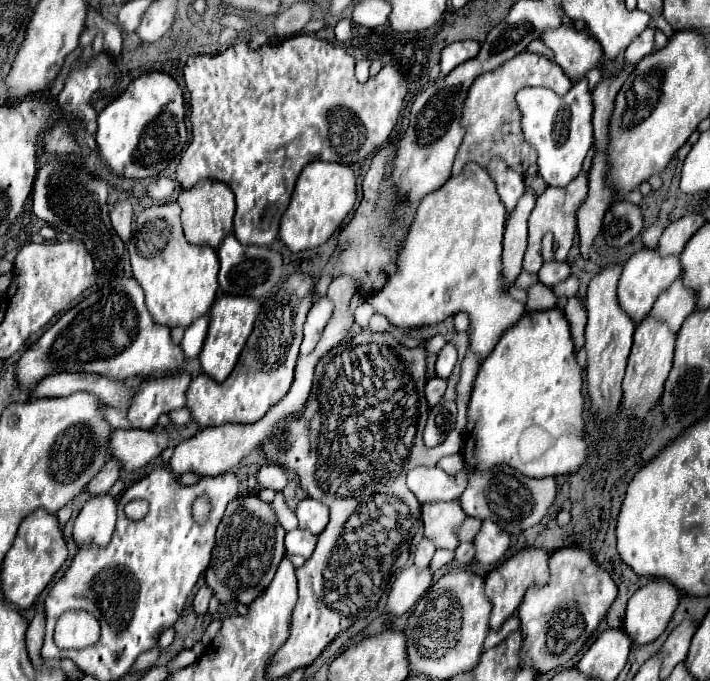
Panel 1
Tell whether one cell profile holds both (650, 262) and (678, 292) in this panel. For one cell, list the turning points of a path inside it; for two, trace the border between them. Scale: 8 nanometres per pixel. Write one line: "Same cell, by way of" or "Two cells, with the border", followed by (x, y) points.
Two cells, with the border (650, 315), (653, 304), (659, 297), (659, 294), (664, 292), (677, 278), (682, 277)

